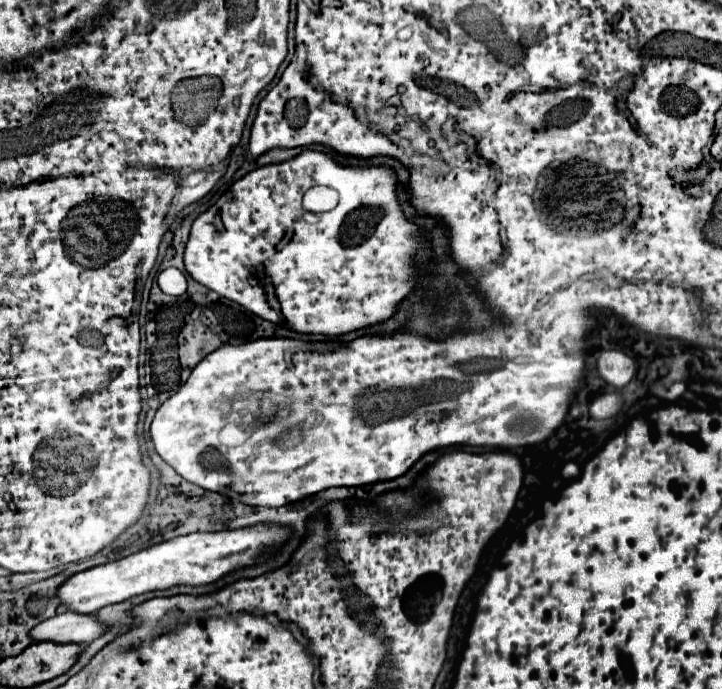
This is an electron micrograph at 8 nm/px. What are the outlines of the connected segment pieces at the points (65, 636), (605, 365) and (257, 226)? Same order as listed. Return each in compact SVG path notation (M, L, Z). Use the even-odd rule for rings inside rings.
M66 611L62 615L56 615L52 619L38 623L30 631L30 639L34 643L52 641L58 645L74 643L74 645L86 647L102 633L104 633L104 625L100 625L92 615L80 615L80 613Z
M602 351L598 361L596 361L596 371L600 375L600 379L616 389L624 387L636 373L634 361L622 353L622 351Z
M302 151L298 157L284 161L284 163L276 163L276 165L266 165L260 169L250 171L246 177L242 177L240 181L236 181L230 191L234 193L232 201L226 201L226 197L222 197L212 209L208 209L206 213L202 213L190 231L190 239L186 243L186 251L184 251L184 265L186 271L190 273L190 277L198 283L202 283L204 287L216 291L218 295L236 301L238 305L244 305L244 309L262 315L262 317L270 317L272 323L284 325L288 329L294 329L298 333L322 333L322 335L342 335L342 333L350 333L356 329L364 329L370 327L374 323L382 323L384 319L388 319L396 305L414 289L414 283L418 279L418 273L414 271L414 257L426 257L428 255L428 247L426 243L418 237L418 227L408 223L402 217L400 205L396 201L396 177L388 167L342 167L338 165L330 155L320 153L320 151ZM314 185L326 185L326 187L334 187L340 193L340 201L338 205L330 211L330 213L322 213L318 223L306 223L302 219L300 207L302 207L302 195L306 193L306 189L314 187Z

